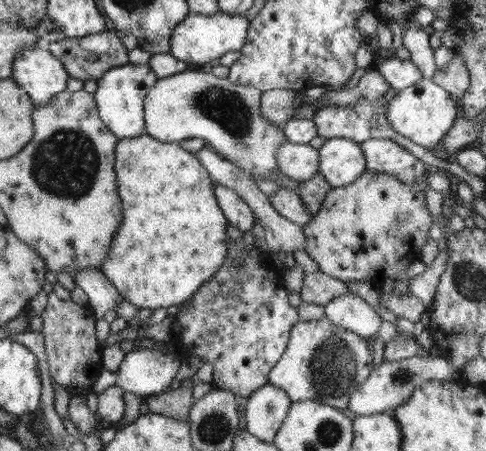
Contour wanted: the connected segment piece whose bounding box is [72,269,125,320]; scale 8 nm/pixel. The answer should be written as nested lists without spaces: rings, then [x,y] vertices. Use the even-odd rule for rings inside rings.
[[[85,269],[72,277],[76,285],[88,295],[88,306],[97,320],[103,319],[106,312],[116,311],[118,304],[125,301],[121,292],[118,292],[101,271]]]

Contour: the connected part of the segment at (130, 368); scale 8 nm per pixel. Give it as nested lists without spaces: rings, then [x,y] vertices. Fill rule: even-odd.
[[[139,347],[134,351],[126,353],[122,364],[120,364],[119,369],[115,373],[103,374],[99,380],[93,382],[91,388],[96,395],[100,395],[103,390],[110,388],[110,386],[119,386],[122,390],[132,392],[132,394],[141,398],[152,397],[171,389],[170,384],[174,382],[180,364],[181,360],[176,356],[164,354],[162,351],[150,348]]]

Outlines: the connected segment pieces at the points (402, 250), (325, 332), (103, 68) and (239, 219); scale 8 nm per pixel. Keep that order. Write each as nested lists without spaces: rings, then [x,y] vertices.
[[[384,172],[362,173],[352,184],[330,190],[312,220],[302,229],[306,233],[306,252],[318,262],[321,272],[344,283],[353,281],[369,281],[374,289],[382,288],[387,278],[392,279],[393,295],[411,295],[409,290],[413,278],[408,276],[408,268],[417,260],[419,253],[428,242],[428,232],[432,228],[432,213],[426,205],[426,198],[432,195],[425,180],[422,185],[406,185],[396,177]]]
[[[326,317],[298,321],[291,329],[284,354],[268,374],[268,382],[286,391],[293,404],[313,401],[342,411],[349,408],[350,398],[378,363],[377,353],[375,342],[335,326]]]
[[[108,30],[93,35],[64,37],[62,40],[51,42],[45,46],[54,58],[62,62],[72,78],[82,81],[100,80],[104,76],[104,72],[108,72],[110,68],[129,64],[129,50],[122,43],[122,36]]]
[[[214,182],[214,195],[218,199],[218,205],[222,213],[228,219],[229,224],[244,232],[252,232],[256,222],[255,212],[250,209],[245,200],[242,200],[234,190]]]

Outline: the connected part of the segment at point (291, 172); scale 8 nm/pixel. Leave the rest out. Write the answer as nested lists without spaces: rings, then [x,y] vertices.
[[[286,141],[276,152],[278,167],[282,174],[297,181],[310,180],[314,174],[318,174],[320,155],[318,149],[308,144],[294,144]]]

